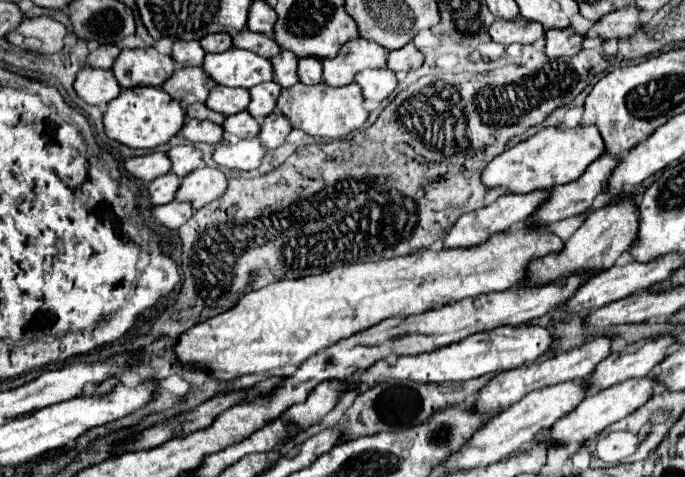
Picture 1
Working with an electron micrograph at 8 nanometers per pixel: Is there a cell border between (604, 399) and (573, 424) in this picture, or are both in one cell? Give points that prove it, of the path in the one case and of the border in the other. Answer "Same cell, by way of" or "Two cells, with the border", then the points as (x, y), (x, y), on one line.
Same cell, by way of (588, 412)

